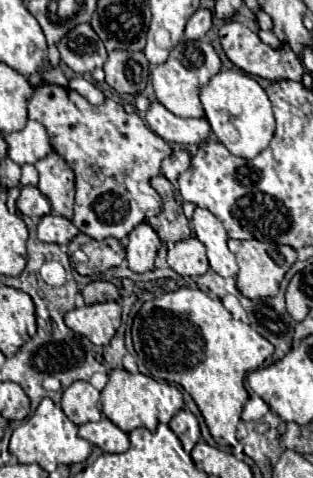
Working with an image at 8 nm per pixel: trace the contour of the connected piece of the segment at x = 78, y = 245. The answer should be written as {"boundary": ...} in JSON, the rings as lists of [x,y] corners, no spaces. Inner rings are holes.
{"boundary":[[[82,232],[68,244],[68,250],[70,250],[70,258],[74,260],[76,272],[86,274],[86,276],[100,274],[100,272],[106,272],[108,268],[120,266],[122,260],[126,258],[124,246],[120,240],[104,238],[98,242]],[[80,252],[86,256],[84,262],[78,260]]]}

